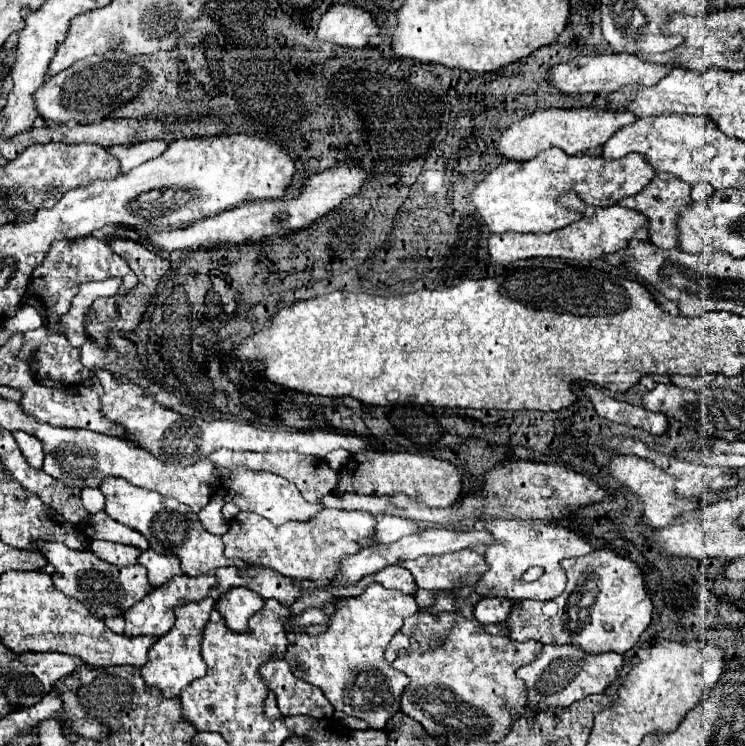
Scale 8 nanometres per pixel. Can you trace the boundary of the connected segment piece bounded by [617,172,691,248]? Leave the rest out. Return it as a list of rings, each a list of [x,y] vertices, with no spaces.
[[[657,172],[653,176],[653,180],[641,190],[641,194],[635,194],[635,196],[629,196],[621,202],[617,202],[619,206],[623,208],[631,208],[631,210],[637,210],[641,212],[647,220],[649,220],[649,240],[659,246],[659,248],[677,248],[677,214],[681,210],[681,206],[687,206],[691,204],[691,184],[679,180],[679,178],[673,178],[671,174],[665,174],[665,172]]]

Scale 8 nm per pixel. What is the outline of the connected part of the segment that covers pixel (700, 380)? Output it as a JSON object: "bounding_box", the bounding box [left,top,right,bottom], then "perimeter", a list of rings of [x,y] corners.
{"bounding_box":[671,374,713,390],"perimeter":[[[675,374],[671,376],[671,382],[679,388],[689,388],[689,390],[701,390],[703,386],[709,386],[713,384],[713,376],[681,376],[681,374]]]}

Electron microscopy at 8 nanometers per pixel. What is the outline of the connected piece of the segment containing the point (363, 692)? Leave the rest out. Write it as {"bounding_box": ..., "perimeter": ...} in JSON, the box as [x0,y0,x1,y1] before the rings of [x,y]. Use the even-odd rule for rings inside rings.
{"bounding_box":[285,582,417,730],"perimeter":[[[373,582],[361,596],[337,602],[337,610],[329,618],[323,634],[307,636],[303,632],[287,632],[289,646],[285,660],[297,678],[321,688],[335,710],[365,720],[373,730],[383,730],[393,716],[391,708],[399,708],[401,694],[409,684],[409,676],[393,670],[385,660],[385,648],[401,630],[403,620],[413,616],[417,608],[413,596]]]}

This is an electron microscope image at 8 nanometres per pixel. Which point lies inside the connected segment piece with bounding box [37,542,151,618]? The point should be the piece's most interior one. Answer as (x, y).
(111, 590)

